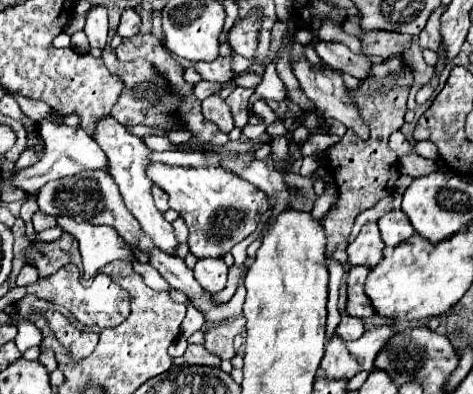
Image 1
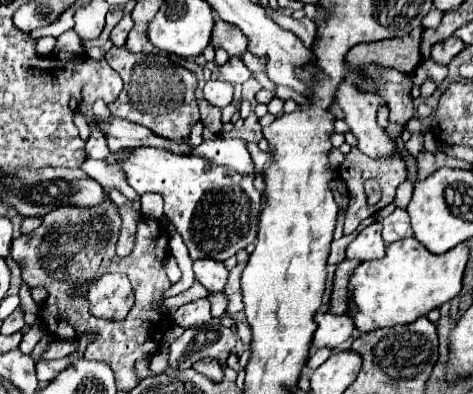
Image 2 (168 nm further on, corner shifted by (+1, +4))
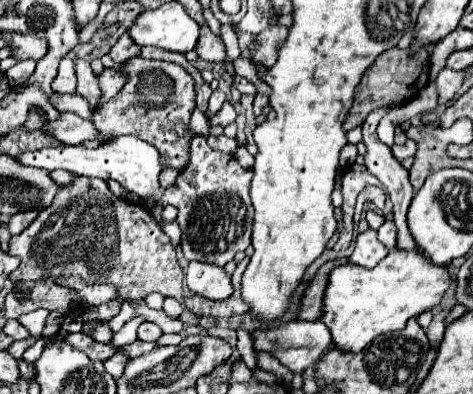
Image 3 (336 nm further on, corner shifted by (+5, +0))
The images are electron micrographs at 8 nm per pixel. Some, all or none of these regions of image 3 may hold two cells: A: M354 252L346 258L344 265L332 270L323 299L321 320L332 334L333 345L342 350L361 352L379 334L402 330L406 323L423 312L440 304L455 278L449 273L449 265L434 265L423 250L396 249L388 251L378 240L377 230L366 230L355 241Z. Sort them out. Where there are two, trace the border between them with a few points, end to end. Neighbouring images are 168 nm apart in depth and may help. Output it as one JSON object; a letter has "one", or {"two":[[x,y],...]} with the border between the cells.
{"A":{"two":[[389,251],[369,268],[354,264],[349,260],[346,261]]}}

